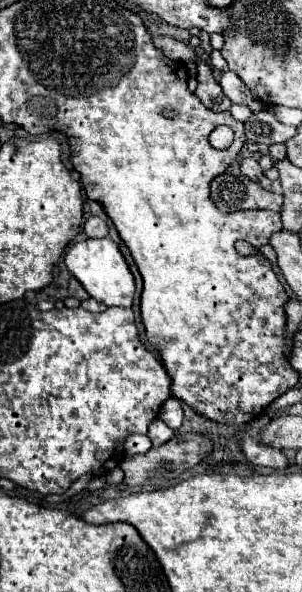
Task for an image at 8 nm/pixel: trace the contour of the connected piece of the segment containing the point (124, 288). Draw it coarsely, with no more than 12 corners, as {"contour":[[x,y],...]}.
{"contour":[[84,239],[64,257],[96,301],[130,307],[134,277],[110,239]]}

